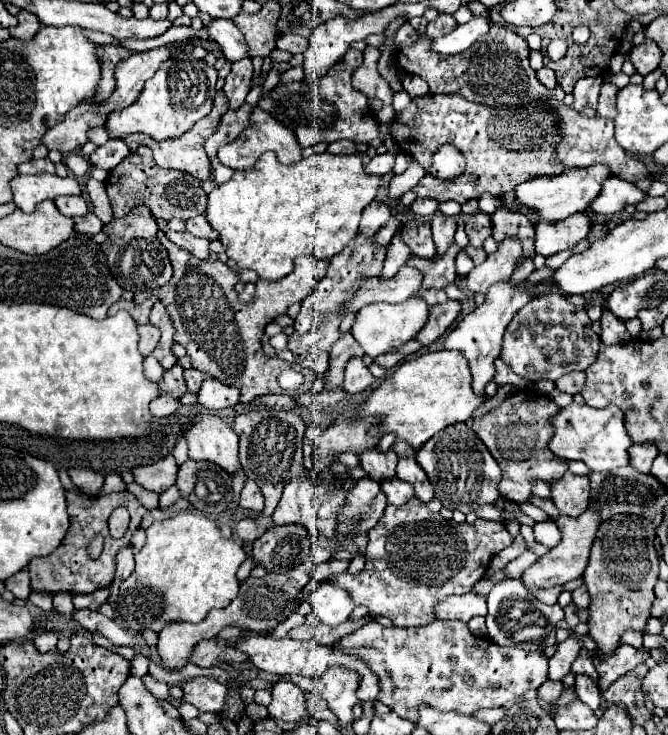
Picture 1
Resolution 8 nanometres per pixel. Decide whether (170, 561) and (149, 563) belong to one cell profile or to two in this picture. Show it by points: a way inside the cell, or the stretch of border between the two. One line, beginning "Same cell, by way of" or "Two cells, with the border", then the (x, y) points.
Same cell, by way of (160, 564)

